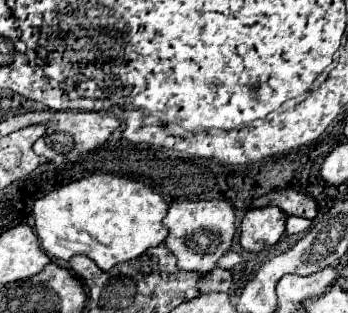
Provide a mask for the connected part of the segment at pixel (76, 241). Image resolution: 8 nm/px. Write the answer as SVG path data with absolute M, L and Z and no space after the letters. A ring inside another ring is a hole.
M98 173L50 191L32 209L36 235L52 259L70 261L70 257L82 253L94 259L102 271L136 259L146 249L160 245L168 235L162 223L166 213L168 203L142 181Z

